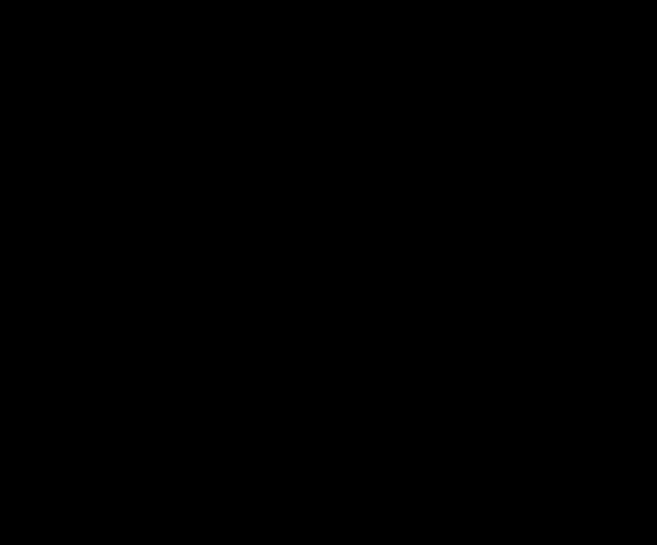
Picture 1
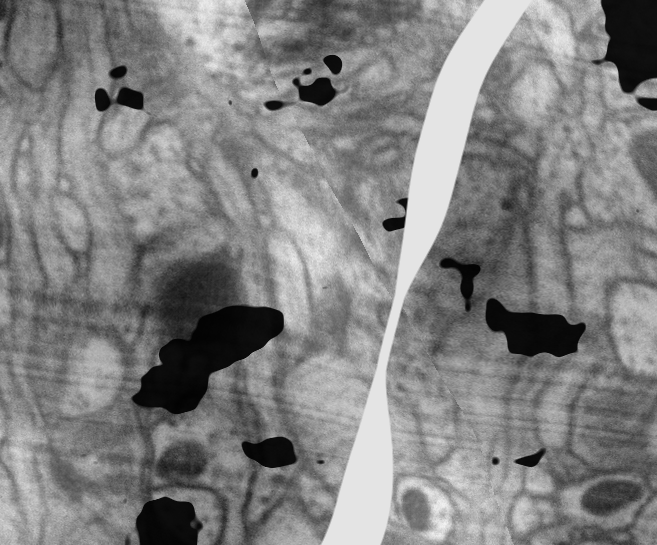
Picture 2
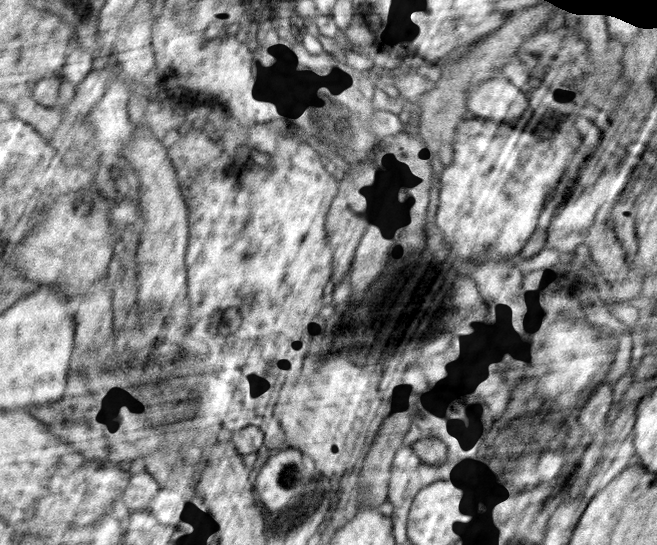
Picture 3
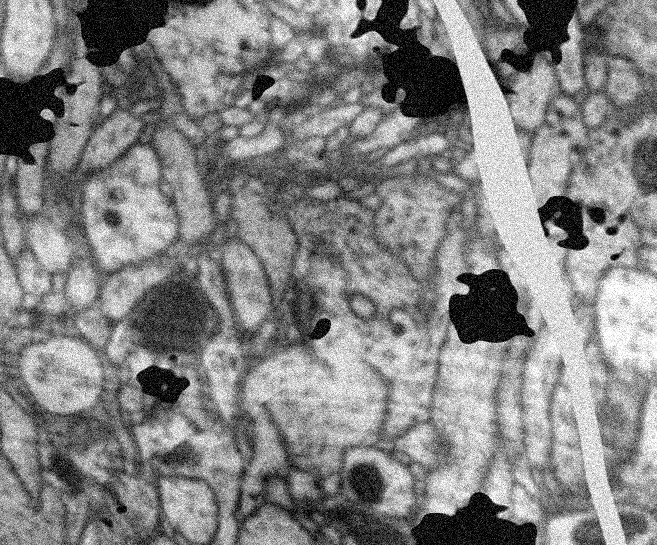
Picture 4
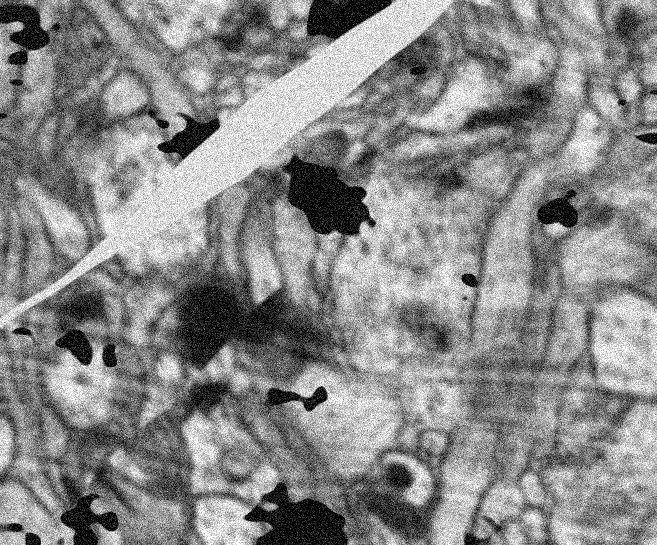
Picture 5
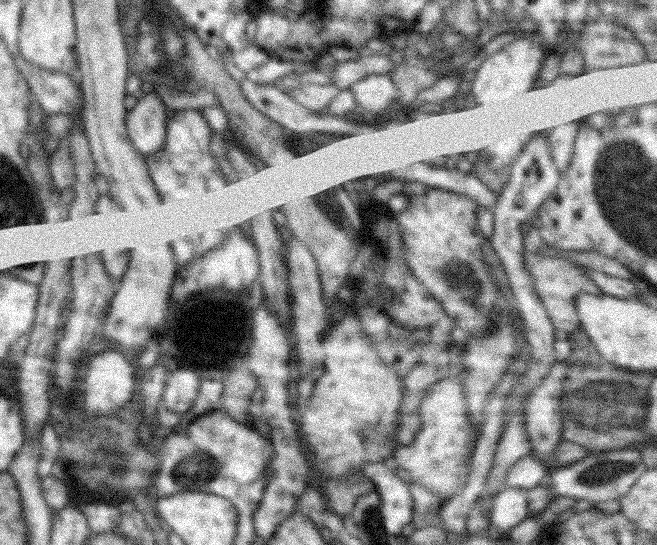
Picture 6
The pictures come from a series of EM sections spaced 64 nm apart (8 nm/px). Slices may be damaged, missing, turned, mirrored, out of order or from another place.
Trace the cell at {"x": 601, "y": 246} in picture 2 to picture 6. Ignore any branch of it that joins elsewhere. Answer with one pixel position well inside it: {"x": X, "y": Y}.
{"x": 556, "y": 279}

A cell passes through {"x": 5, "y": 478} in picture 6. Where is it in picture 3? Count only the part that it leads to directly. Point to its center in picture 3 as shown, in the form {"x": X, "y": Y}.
{"x": 627, "y": 533}

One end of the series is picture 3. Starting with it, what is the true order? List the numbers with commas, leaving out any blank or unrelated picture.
3, 5, 4, 2, 6

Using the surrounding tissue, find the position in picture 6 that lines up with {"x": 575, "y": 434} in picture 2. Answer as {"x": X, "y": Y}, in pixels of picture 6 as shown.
{"x": 566, "y": 421}

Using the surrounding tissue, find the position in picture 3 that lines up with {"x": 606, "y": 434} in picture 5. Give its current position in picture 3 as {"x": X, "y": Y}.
{"x": 53, "y": 440}

